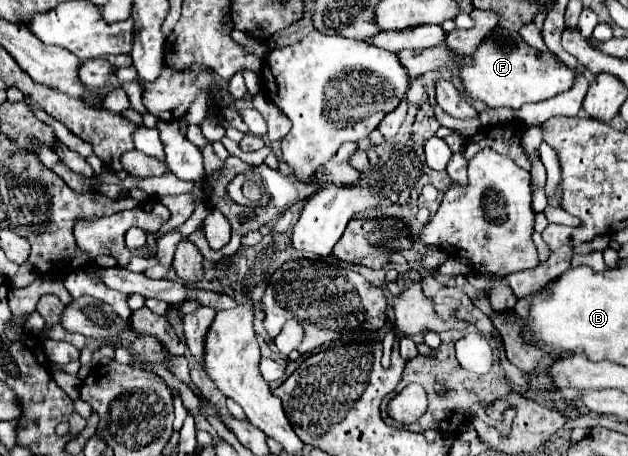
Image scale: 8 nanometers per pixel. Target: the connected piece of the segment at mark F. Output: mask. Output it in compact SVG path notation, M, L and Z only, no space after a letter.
M502 27L494 29L484 39L472 59L472 65L460 69L460 79L472 99L482 101L486 107L520 109L524 103L538 103L572 89L578 77L578 69L556 61L550 53L526 45L518 33L508 33Z

